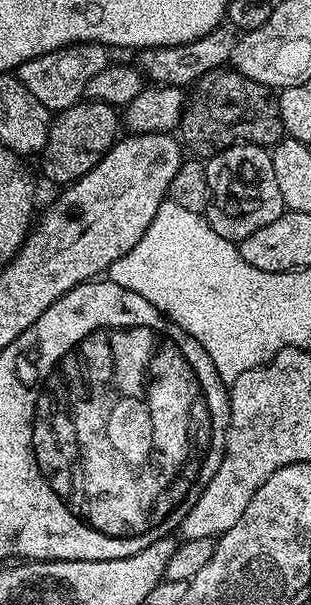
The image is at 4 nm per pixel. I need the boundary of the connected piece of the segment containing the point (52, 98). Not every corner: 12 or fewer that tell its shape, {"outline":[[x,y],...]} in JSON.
{"outline":[[69,44],[16,70],[57,114],[106,68],[104,44]]}

